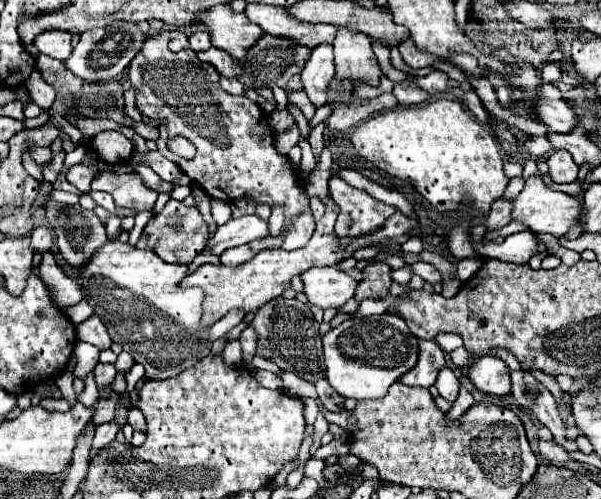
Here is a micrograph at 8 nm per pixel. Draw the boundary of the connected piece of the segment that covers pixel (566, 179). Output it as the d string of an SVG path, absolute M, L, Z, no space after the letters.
M557 150L547 158L551 180L557 184L571 184L577 178L579 166L573 162L573 156L567 150Z

